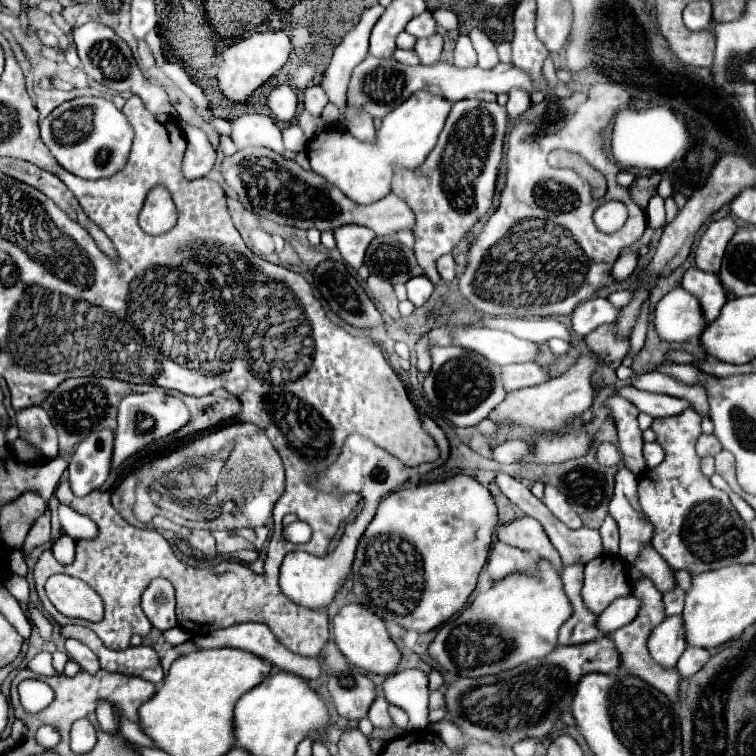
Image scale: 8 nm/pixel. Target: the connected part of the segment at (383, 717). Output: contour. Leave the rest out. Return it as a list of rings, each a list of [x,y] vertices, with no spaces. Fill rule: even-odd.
[[[378,695],[368,711],[368,719],[372,721],[374,727],[390,727],[390,713],[388,713],[388,701],[384,695]]]

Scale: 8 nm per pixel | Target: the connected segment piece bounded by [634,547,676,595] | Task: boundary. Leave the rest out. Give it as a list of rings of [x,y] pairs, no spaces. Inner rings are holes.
[[[654,547],[646,549],[646,553],[642,553],[642,557],[638,559],[638,563],[634,563],[636,569],[640,569],[654,585],[656,589],[664,595],[668,591],[672,591],[676,587],[676,579],[674,579],[674,571],[666,565],[666,561],[654,551]]]

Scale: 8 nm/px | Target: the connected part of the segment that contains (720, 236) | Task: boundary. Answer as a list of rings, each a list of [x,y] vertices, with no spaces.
[[[726,215],[724,219],[718,219],[718,221],[712,221],[694,249],[696,267],[702,271],[718,273],[722,253],[730,241],[730,237],[736,233],[736,229],[738,229],[738,225],[736,225],[732,215]]]

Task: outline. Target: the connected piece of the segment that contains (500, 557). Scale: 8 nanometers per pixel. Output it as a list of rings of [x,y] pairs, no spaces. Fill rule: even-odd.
[[[496,541],[490,549],[486,569],[494,581],[498,581],[510,573],[516,573],[516,571],[534,573],[536,571],[536,555],[516,549],[514,545]]]

